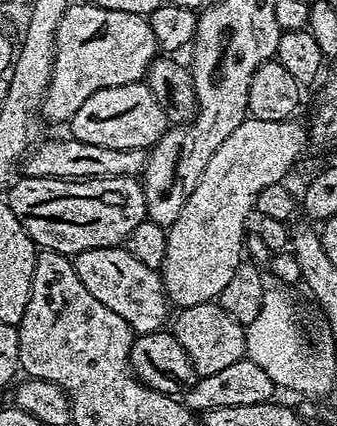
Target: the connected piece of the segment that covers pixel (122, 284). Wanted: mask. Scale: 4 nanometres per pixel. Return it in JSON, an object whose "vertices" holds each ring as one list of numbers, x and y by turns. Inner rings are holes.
{"vertices":[[95,247,76,254,72,262,79,279,83,279,83,287,87,287,103,307,111,307,119,319,129,324,134,334,155,332,170,320,171,302,165,294,160,272,139,263,125,247]]}

